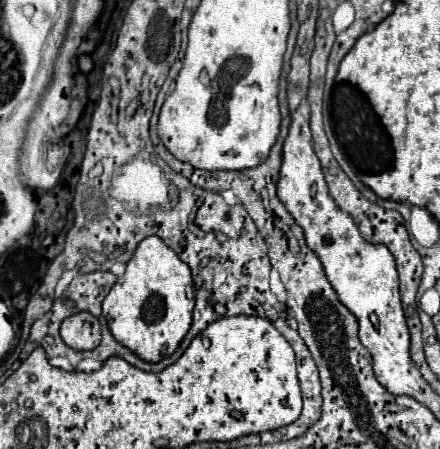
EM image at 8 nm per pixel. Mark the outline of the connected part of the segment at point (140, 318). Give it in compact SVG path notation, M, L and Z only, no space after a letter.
M147 236L127 262L125 274L109 290L103 316L119 344L147 362L159 362L163 356L171 356L185 338L193 308L195 286L189 266L159 236Z

